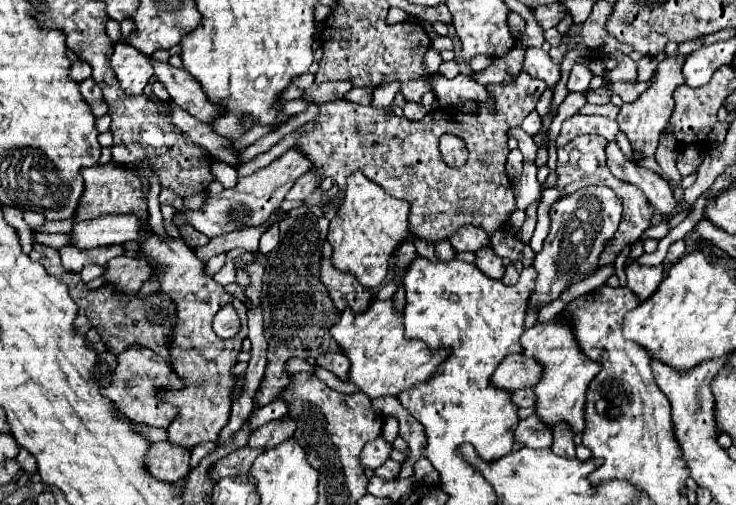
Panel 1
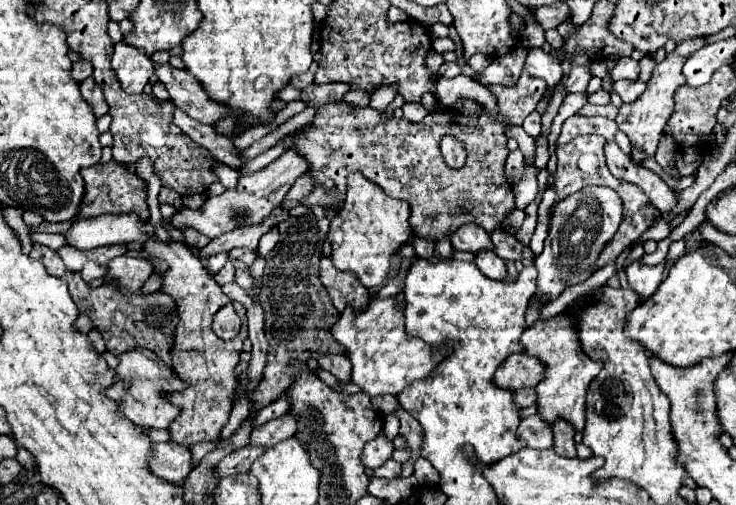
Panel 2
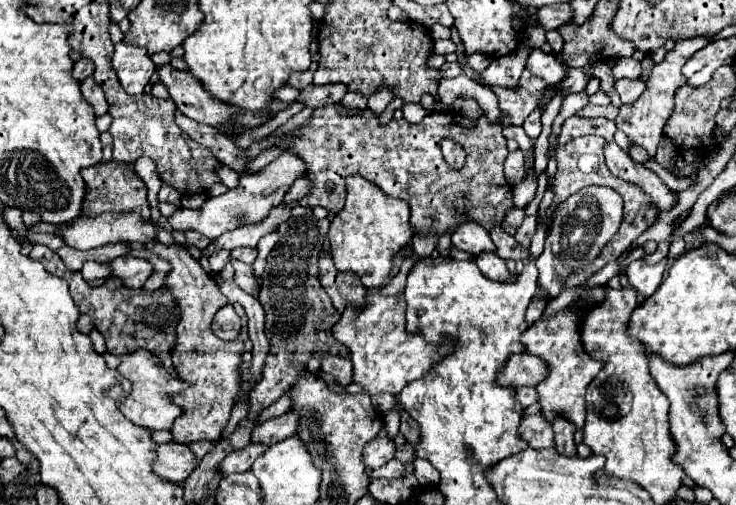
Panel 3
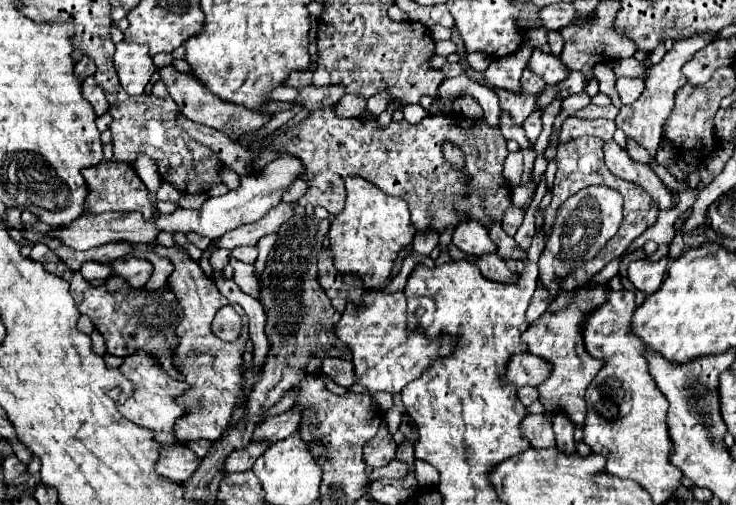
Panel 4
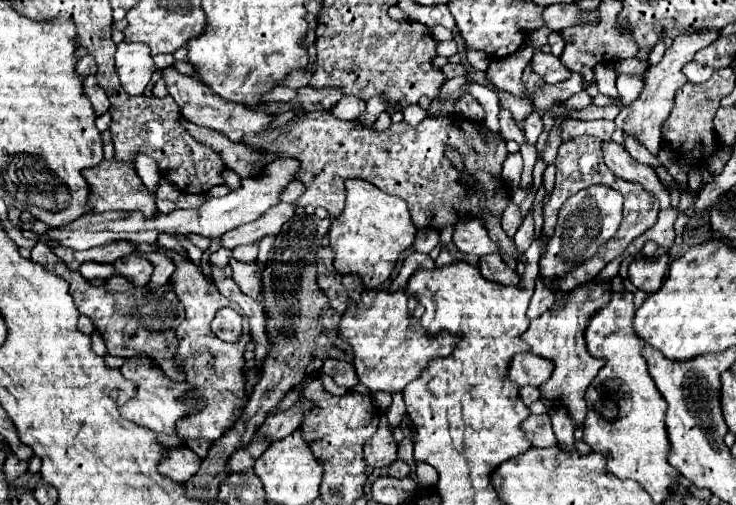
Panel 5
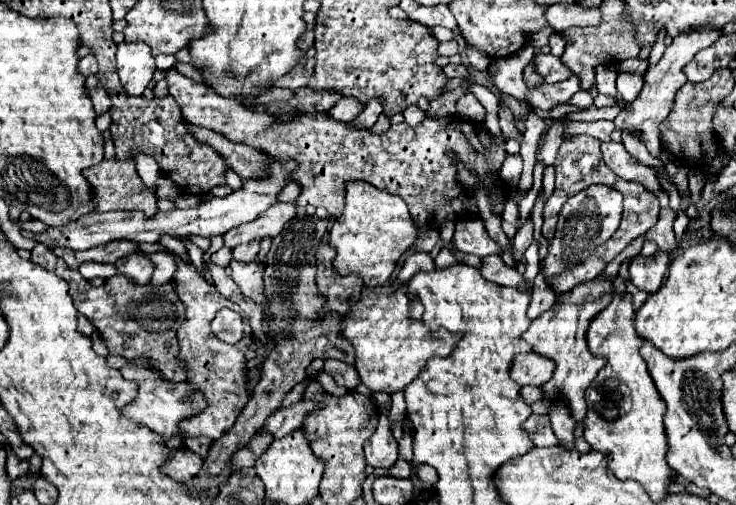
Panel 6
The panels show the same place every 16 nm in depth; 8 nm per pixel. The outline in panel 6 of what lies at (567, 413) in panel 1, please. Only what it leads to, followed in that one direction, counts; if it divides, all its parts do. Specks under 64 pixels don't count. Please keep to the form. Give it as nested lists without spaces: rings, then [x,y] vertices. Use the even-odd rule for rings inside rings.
[[[594,278],[592,282],[578,284],[574,290],[560,296],[562,304],[546,310],[536,320],[532,320],[530,328],[522,334],[522,338],[532,346],[532,352],[550,358],[556,364],[556,370],[552,378],[542,386],[544,402],[552,404],[560,400],[570,408],[570,416],[576,422],[582,422],[586,416],[586,400],[584,392],[590,386],[590,382],[596,378],[600,368],[606,364],[602,358],[596,358],[588,352],[584,332],[588,328],[588,320],[600,312],[600,308],[606,308],[608,300],[612,300],[612,278]]]

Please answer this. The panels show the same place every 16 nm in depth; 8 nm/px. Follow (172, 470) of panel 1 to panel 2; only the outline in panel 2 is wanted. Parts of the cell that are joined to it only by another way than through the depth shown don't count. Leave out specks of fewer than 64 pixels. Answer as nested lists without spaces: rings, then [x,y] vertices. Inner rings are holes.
[[[160,442],[152,446],[152,458],[150,458],[150,472],[168,482],[180,482],[184,480],[192,470],[192,454],[188,448],[180,448],[180,444],[172,442]]]

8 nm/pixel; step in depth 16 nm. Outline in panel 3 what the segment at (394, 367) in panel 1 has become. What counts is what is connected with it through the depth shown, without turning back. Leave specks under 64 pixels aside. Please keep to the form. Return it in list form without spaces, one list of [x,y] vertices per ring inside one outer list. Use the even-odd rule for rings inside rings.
[[[378,292],[368,294],[368,304],[362,310],[356,310],[348,306],[342,312],[342,318],[338,320],[336,328],[332,328],[332,334],[338,342],[342,342],[348,352],[354,366],[354,382],[364,388],[370,396],[376,394],[400,394],[404,386],[410,382],[424,378],[438,360],[442,360],[448,352],[448,344],[428,344],[420,336],[410,336],[406,332],[406,318],[404,318],[406,302],[404,298],[396,296],[380,296]]]

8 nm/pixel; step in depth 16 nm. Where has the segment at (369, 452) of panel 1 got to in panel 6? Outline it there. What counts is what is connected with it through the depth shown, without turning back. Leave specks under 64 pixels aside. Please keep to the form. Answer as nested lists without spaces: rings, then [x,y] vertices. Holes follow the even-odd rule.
[[[388,408],[380,410],[380,424],[376,428],[376,434],[364,444],[364,454],[366,462],[370,466],[378,468],[390,468],[398,460],[398,444],[392,436],[390,422],[388,422]]]

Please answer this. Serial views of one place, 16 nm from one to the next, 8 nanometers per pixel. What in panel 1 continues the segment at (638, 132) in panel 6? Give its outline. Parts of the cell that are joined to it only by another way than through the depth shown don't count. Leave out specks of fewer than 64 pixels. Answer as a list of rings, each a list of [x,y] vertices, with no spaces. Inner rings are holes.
[[[690,40],[690,42],[682,42],[680,48],[678,48],[678,54],[674,56],[668,56],[664,62],[658,64],[656,72],[654,72],[654,82],[650,84],[650,88],[646,92],[642,92],[634,102],[630,104],[622,104],[620,106],[620,114],[616,118],[620,130],[628,136],[630,144],[632,144],[632,150],[644,158],[650,158],[654,156],[654,150],[658,146],[658,138],[660,138],[660,132],[664,130],[664,126],[668,124],[670,116],[672,116],[672,110],[674,110],[674,100],[672,100],[672,92],[684,84],[684,76],[682,76],[682,62],[678,60],[680,54],[688,56],[690,52],[698,50],[702,44],[700,40]]]

